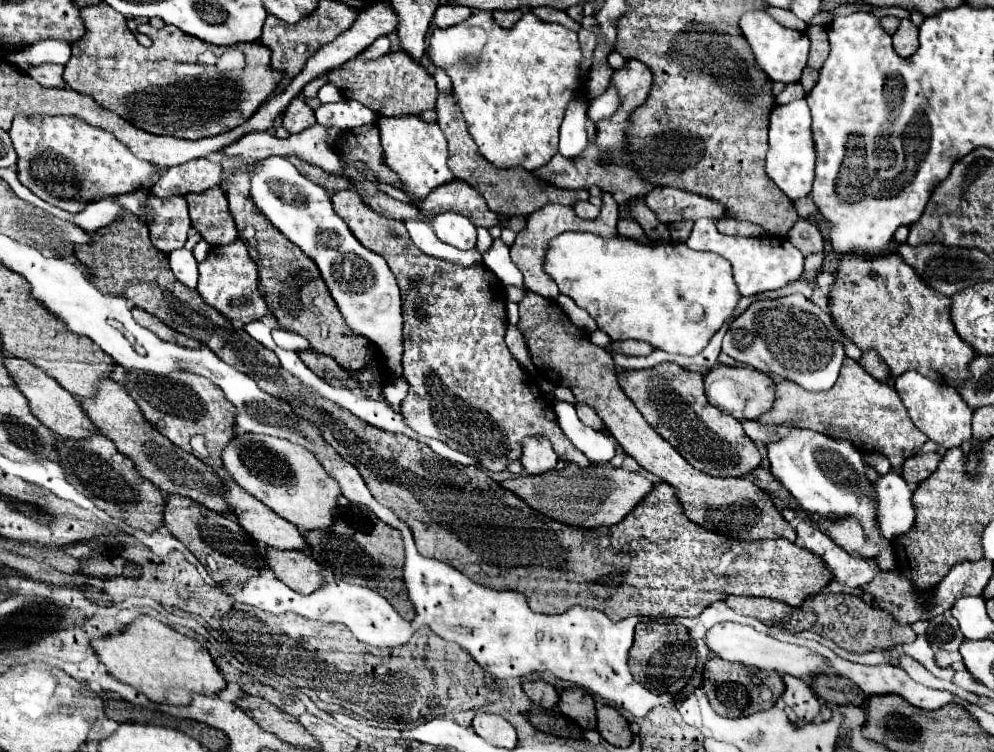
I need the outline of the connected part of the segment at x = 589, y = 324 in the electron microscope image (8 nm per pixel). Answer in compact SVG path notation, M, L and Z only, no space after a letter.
M559 294L557 298L555 298L555 302L561 306L561 310L571 318L571 322L575 324L575 326L579 326L579 328L583 328L585 332L595 332L597 330L597 324L595 324L595 320L585 312L585 310L581 310L571 298L567 298L567 296L563 296L563 294Z

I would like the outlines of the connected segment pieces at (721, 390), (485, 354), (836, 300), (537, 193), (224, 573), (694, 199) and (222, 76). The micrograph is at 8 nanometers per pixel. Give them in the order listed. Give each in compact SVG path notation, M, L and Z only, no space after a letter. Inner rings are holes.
M717 366L711 368L705 376L705 394L709 398L709 404L713 404L715 408L731 414L733 418L737 418L739 422L743 420L757 420L761 414L765 414L767 410L773 408L773 400L775 400L775 382L749 366Z
M343 190L333 194L333 206L337 214L347 222L357 240L369 250L383 256L397 278L403 298L403 378L409 382L409 394L401 402L401 414L405 422L419 434L437 438L447 442L451 448L471 456L479 466L491 472L501 472L505 466L519 458L521 442L525 436L547 436L559 456L565 456L569 462L587 468L591 462L585 454L575 450L569 438L559 430L555 422L553 406L549 406L549 398L545 398L539 386L529 386L529 374L525 380L525 372L513 360L509 348L505 346L505 292L499 278L487 270L483 264L459 266L453 262L445 262L423 254L409 238L401 220L387 218L375 210L371 210L357 190Z
M855 254L841 256L835 282L831 284L829 292L829 310L843 336L849 338L857 348L861 348L861 352L875 350L895 378L907 370L915 370L939 384L963 386L971 376L969 364L975 358L975 350L965 340L961 340L951 322L951 298L929 288L899 254L877 258L861 258Z
M439 94L437 98L437 124L443 130L447 142L449 142L449 168L455 174L455 178L465 180L469 186L473 186L485 200L487 206L503 216L529 216L537 210L541 210L547 204L563 204L563 206L573 206L580 200L588 200L590 193L588 190L561 190L553 188L541 180L537 180L531 172L523 168L509 168L501 170L489 164L477 150L477 144L473 142L471 134L465 128L463 114L453 98L453 94Z
M167 496L165 528L177 540L181 540L193 552L193 556L197 556L197 560L207 568L209 576L217 584L225 584L229 580L247 582L249 578L259 576L261 568L267 568L263 546L239 526L235 516L217 514L217 512L193 502L191 498Z
M655 188L645 196L645 202L663 224L677 220L699 220L703 216L711 220L727 216L727 208L721 202L679 188Z
M105 2L83 8L81 18L85 36L71 44L73 54L63 72L65 84L81 94L89 94L103 108L149 134L199 140L233 130L257 112L283 78L283 74L269 68L271 52L259 42L237 46L247 60L243 70L221 72L215 62L207 64L205 52L211 50L219 58L223 46L201 42L177 26L167 24L157 30L151 24L139 24L131 30L127 18ZM135 32L149 36L151 46L141 46Z

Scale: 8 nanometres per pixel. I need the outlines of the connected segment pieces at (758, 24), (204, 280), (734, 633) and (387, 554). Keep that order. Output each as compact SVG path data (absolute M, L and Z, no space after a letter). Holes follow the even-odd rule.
M763 10L743 14L739 26L741 26L747 42L751 44L751 50L757 58L757 64L765 70L765 74L771 80L775 80L775 82L799 82L801 72L807 64L807 54L809 54L809 38L805 32L785 28ZM775 66L777 66L777 76L775 76Z
M239 238L227 246L215 246L209 250L207 260L199 264L197 292L209 306L213 306L217 312L221 312L233 322L249 324L269 314L269 308L259 292L257 264L251 260L245 242Z
M721 622L715 624L707 634L705 634L705 644L711 652L715 652L719 658L729 660L729 662L739 662L745 666L753 666L759 670L775 670L779 674L791 674L791 676L807 676L807 674L817 674L823 670L823 674L833 672L833 668L827 664L825 658L813 654L811 650L797 646L797 644L787 644L781 642L769 634L757 632L753 626L741 626L737 622Z
M347 504L339 506L335 512L335 526L331 530L313 530L305 534L307 544L311 546L311 556L327 570L335 574L335 578L343 578L351 584L361 584L377 590L385 596L393 608L409 620L415 616L415 606L407 596L407 588L403 584L403 564L405 564L405 548L401 532L385 522L381 522L369 508Z

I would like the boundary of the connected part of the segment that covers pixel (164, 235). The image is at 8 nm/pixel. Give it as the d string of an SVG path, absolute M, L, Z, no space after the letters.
M147 194L145 206L153 246L163 254L183 248L187 242L187 232L191 228L185 196L157 198L153 194Z

